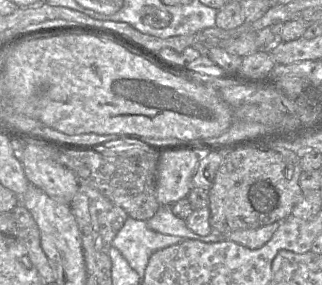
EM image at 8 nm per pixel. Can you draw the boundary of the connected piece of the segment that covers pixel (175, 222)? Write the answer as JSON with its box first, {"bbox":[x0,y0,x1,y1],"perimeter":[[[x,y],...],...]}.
{"bbox":[146,204,227,243],"perimeter":[[[169,204],[160,205],[157,212],[146,220],[146,223],[150,229],[163,235],[179,236],[204,243],[222,242],[226,240],[227,236],[213,231],[207,236],[200,236],[194,233],[187,227],[185,219],[181,219],[171,212],[171,205]]]}

